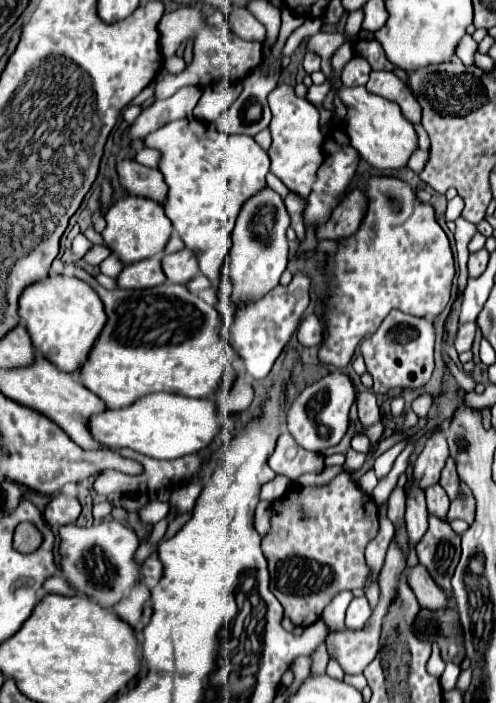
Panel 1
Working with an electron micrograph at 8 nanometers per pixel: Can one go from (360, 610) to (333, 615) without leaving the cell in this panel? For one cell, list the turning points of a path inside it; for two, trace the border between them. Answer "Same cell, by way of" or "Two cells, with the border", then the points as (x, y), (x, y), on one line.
Two cells, with the border (345, 628), (346, 611), (348, 610), (350, 603), (353, 601), (353, 598), (355, 598)

